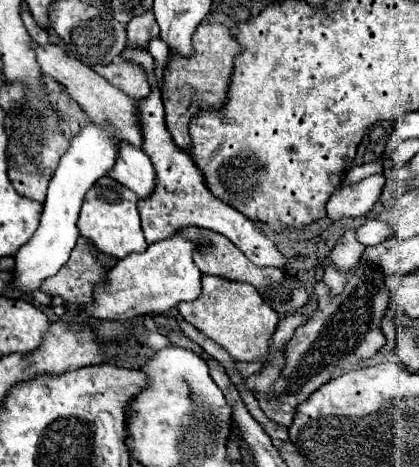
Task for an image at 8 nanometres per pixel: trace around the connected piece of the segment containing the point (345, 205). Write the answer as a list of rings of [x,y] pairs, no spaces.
[[[370,175],[358,183],[348,185],[342,181],[338,189],[332,193],[332,197],[326,203],[326,211],[330,219],[342,219],[342,217],[362,217],[366,215],[374,203],[378,201],[384,187],[384,175]]]

